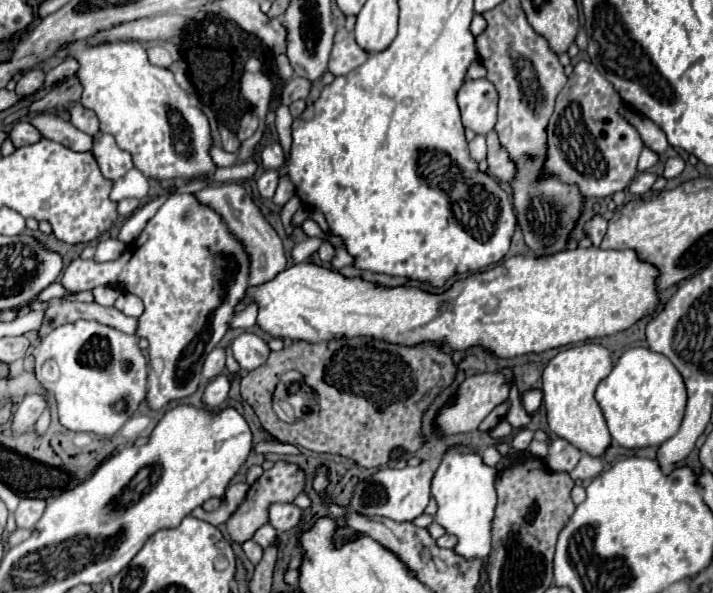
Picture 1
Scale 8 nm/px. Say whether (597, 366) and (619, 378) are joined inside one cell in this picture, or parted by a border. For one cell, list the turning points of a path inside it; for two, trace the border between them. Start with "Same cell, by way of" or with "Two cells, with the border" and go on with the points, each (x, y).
Two cells, with the border (614, 444), (602, 409), (596, 400), (595, 393), (600, 382), (612, 372), (615, 360)

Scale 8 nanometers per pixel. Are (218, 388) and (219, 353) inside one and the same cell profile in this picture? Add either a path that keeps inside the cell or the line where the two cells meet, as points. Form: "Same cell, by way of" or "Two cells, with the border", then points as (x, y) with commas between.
Two cells, with the border (206, 381), (213, 380), (214, 378), (216, 378), (216, 376), (219, 376), (220, 374), (226, 372)

